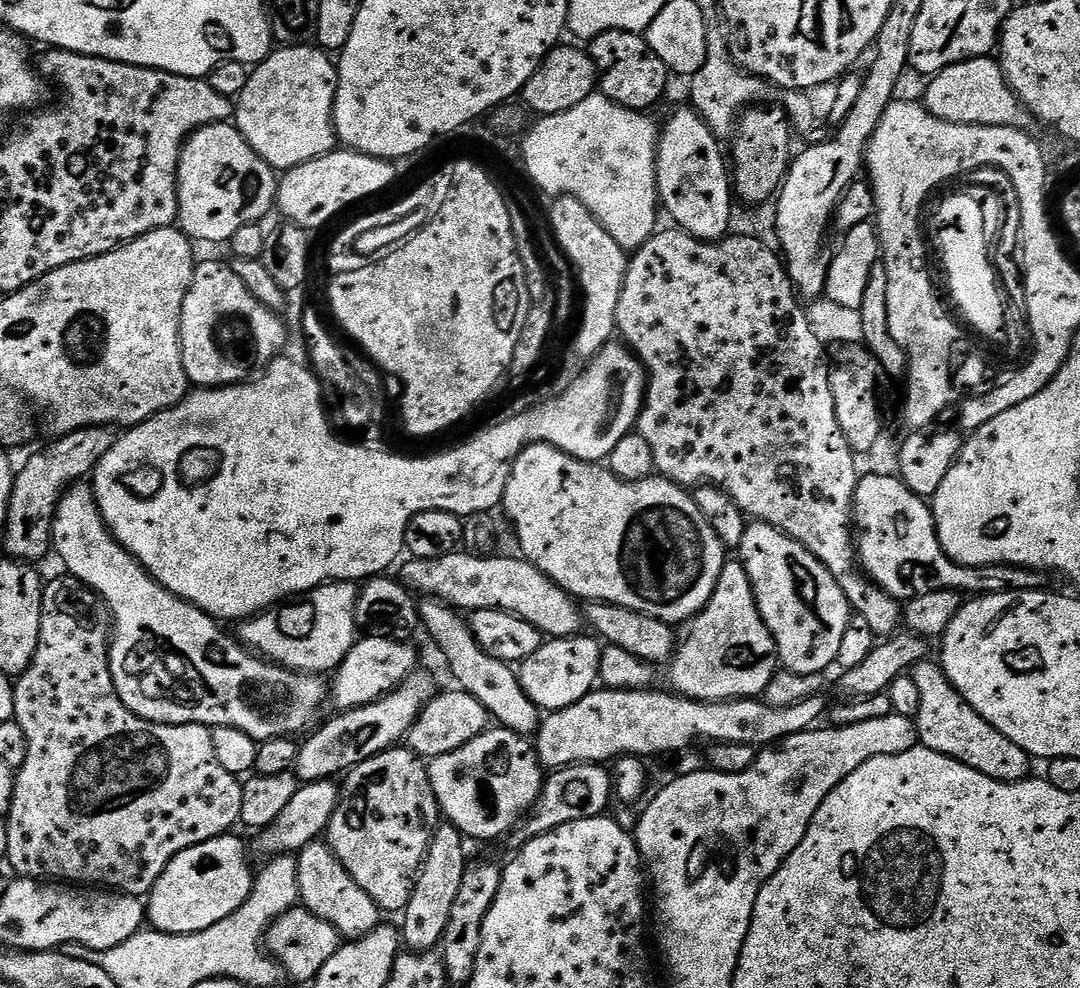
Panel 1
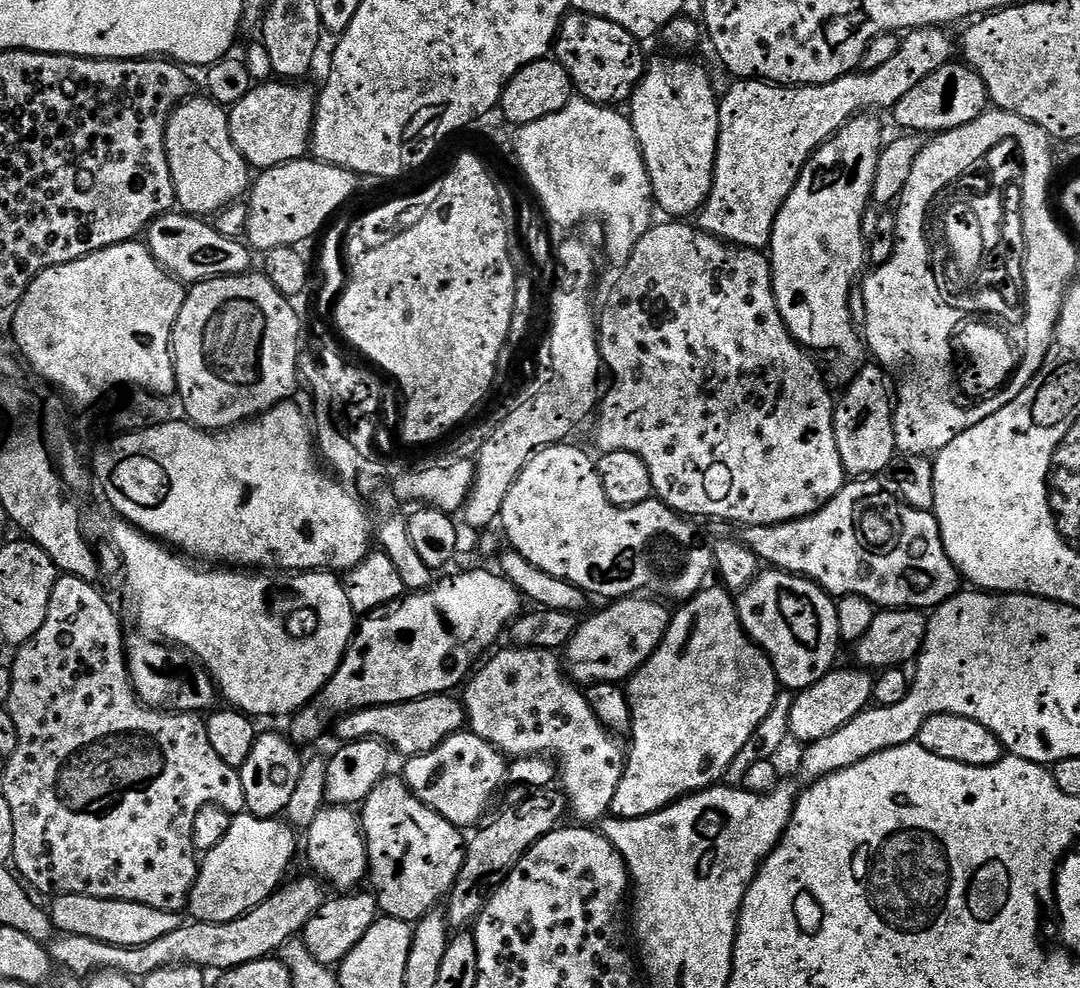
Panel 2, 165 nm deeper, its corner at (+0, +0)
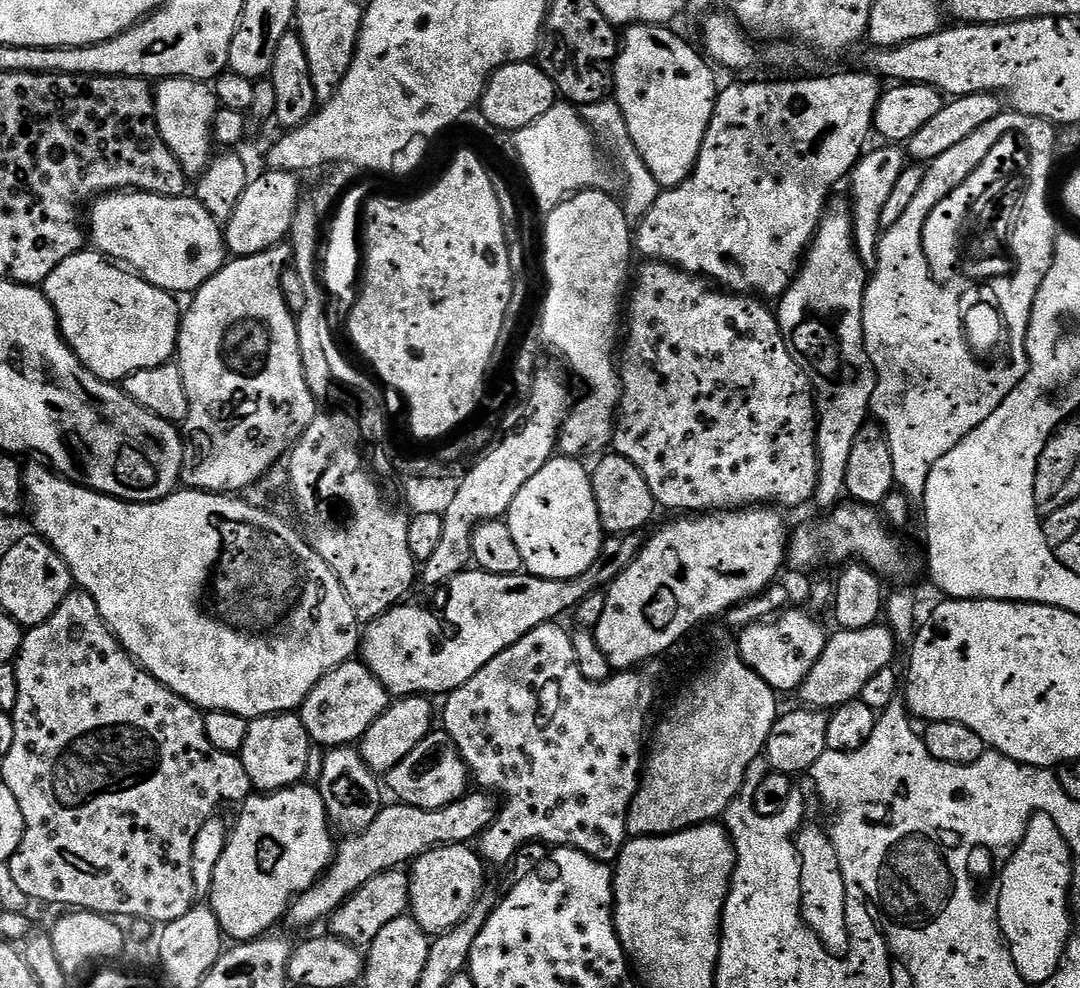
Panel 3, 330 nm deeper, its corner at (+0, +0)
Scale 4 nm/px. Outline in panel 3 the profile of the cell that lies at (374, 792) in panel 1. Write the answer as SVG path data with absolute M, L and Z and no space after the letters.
M467 843L446 844L439 848L432 848L412 861L408 881L408 898L410 901L410 915L416 921L418 927L432 938L443 936L445 932L450 932L458 927L461 921L468 916L472 904L481 895L480 883L484 880L484 868L486 869L485 861L478 855L477 849Z

